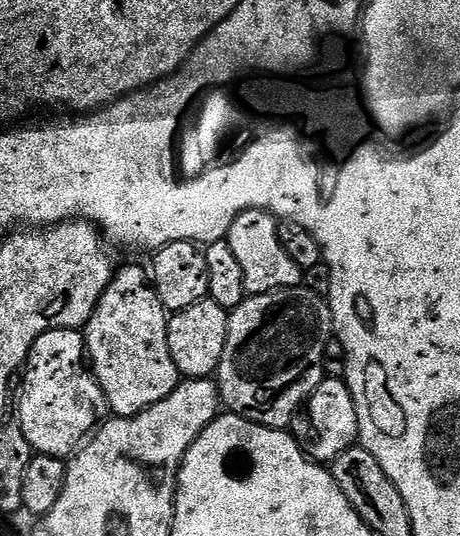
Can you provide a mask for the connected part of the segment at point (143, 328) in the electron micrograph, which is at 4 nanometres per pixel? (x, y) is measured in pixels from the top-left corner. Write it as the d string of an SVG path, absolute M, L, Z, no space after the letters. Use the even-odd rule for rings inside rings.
M120 267L83 327L91 373L101 385L110 411L118 418L133 418L159 404L159 400L167 400L182 381L167 344L170 315L150 282L146 267Z

